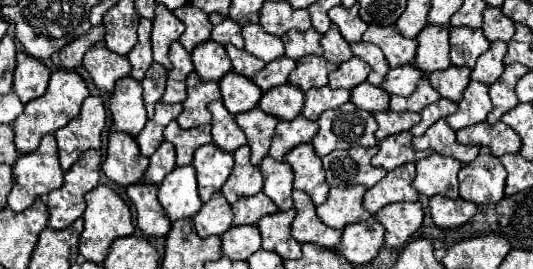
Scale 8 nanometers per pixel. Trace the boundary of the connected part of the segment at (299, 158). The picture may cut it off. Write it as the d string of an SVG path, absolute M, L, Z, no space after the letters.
M301 144L285 156L285 162L291 164L295 172L293 188L303 190L311 196L315 206L327 200L329 186L325 182L325 172L321 166L321 158L315 154L313 144Z

